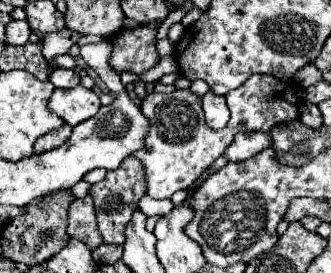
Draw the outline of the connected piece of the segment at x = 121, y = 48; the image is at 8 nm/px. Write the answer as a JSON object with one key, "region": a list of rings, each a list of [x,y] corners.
{"region":[[[139,26],[139,28],[133,28],[133,30],[121,30],[117,34],[113,34],[109,38],[113,50],[111,50],[111,56],[109,56],[109,66],[115,70],[115,72],[131,72],[131,74],[143,74],[147,70],[151,70],[153,66],[157,66],[159,62],[159,52],[155,48],[157,44],[157,30],[151,28],[151,26]]]}

